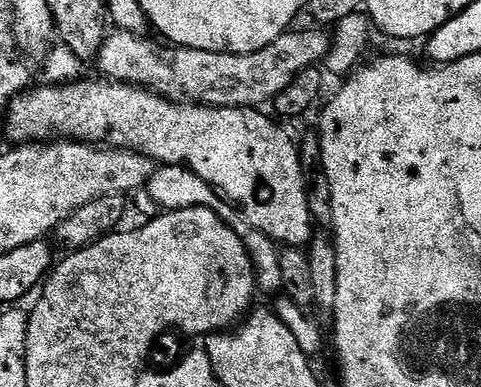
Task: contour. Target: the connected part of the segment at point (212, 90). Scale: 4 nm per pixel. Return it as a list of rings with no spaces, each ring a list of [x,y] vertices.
[[[292,29],[284,33],[281,37],[277,37],[277,41],[273,41],[273,45],[269,45],[265,49],[261,49],[257,53],[249,53],[248,55],[230,55],[229,53],[217,53],[216,51],[202,51],[201,49],[189,49],[188,47],[176,47],[174,45],[163,45],[159,48],[157,44],[151,40],[151,37],[134,35],[128,31],[116,30],[115,35],[108,34],[103,41],[103,48],[99,51],[97,66],[99,66],[98,74],[102,78],[109,79],[113,83],[131,83],[134,87],[143,87],[146,91],[151,91],[155,95],[161,95],[165,99],[170,99],[172,103],[197,103],[204,107],[254,107],[262,108],[262,103],[270,104],[281,92],[286,89],[289,84],[310,67],[322,64],[326,60],[327,55],[331,51],[332,36],[323,32],[326,30],[315,29],[319,31],[298,31]]]

